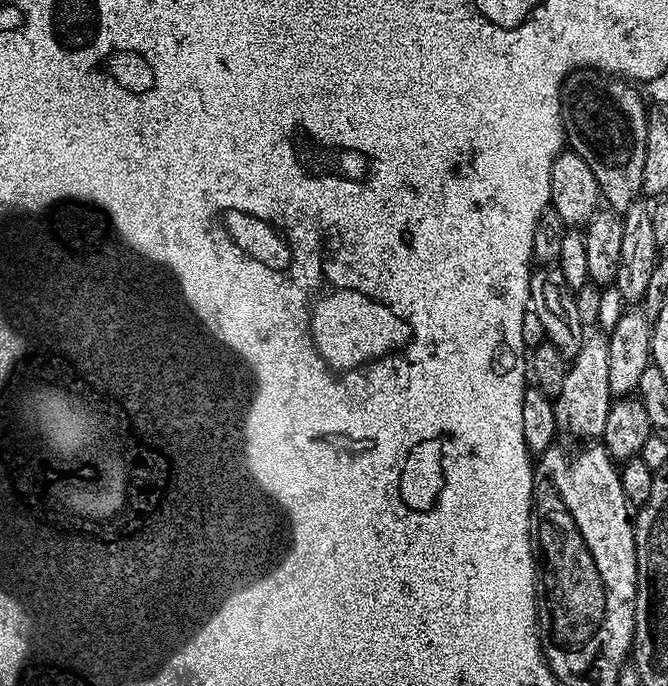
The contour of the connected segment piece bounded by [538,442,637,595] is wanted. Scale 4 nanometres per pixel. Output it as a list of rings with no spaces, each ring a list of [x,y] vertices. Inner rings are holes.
[[[592,442],[580,452],[572,461],[564,457],[562,449],[551,446],[539,453],[538,464],[548,468],[548,483],[566,502],[566,510],[570,510],[572,524],[576,524],[576,536],[580,536],[580,544],[584,544],[584,552],[588,552],[588,560],[593,560],[596,566],[596,580],[600,584],[632,584],[633,594],[637,594],[637,550],[635,525],[633,519],[628,516],[628,504],[624,501],[624,484],[616,473],[617,465],[611,456],[604,451],[599,443]]]

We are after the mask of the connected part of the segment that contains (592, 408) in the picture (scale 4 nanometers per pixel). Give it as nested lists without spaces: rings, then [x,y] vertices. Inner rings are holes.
[[[598,328],[585,329],[580,352],[572,359],[567,376],[553,401],[556,425],[563,433],[565,431],[585,440],[594,440],[603,435],[609,406],[614,399],[610,391],[608,354],[607,335]]]

